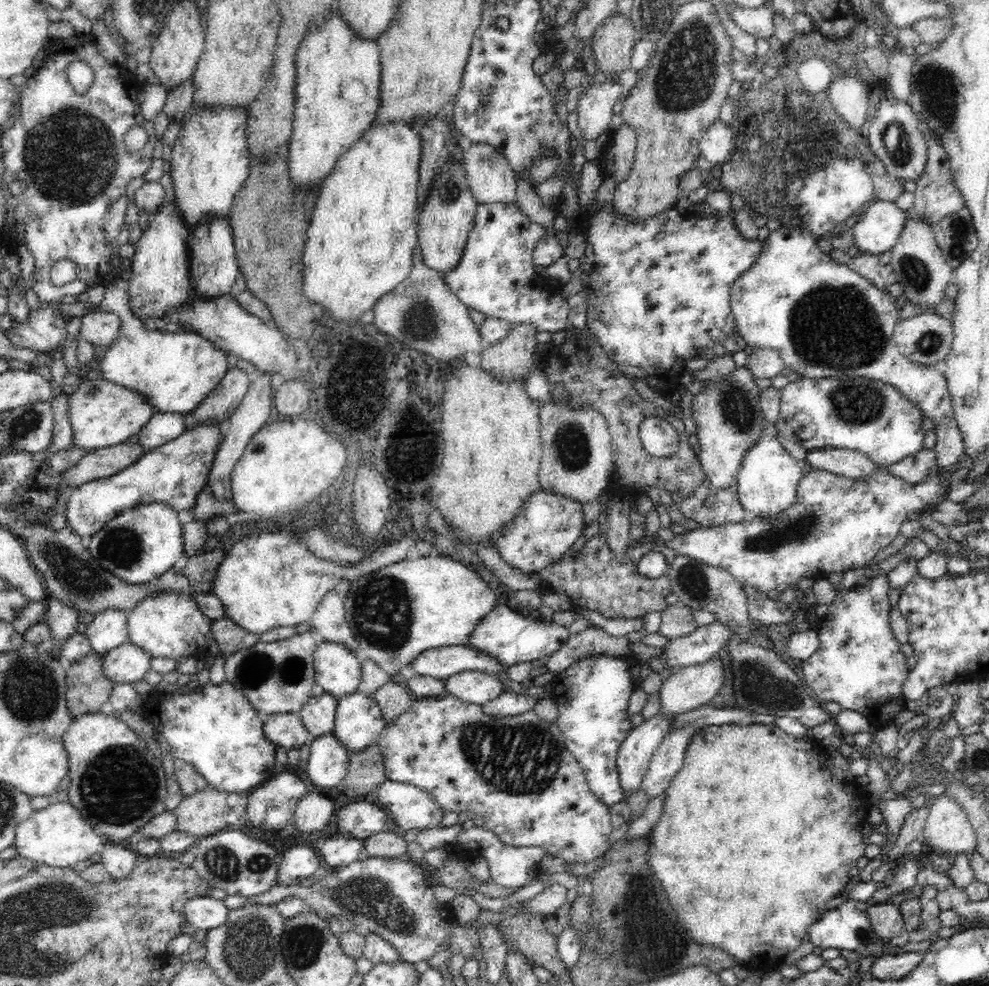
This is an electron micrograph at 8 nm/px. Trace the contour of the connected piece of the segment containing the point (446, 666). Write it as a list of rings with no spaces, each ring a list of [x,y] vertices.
[[[466,645],[443,646],[421,654],[411,667],[416,676],[430,676],[446,680],[460,672],[480,670],[499,678],[508,667],[486,653],[470,649]]]

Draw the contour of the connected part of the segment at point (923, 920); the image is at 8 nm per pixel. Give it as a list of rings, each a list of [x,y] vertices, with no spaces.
[[[928,885],[920,888],[918,899],[921,904],[921,915],[919,925],[908,933],[908,942],[919,943],[930,938],[936,938],[940,928],[940,908],[935,886]]]

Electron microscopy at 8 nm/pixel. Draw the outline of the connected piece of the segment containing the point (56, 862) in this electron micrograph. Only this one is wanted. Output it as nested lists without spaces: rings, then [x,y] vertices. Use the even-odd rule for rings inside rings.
[[[58,802],[34,811],[30,818],[20,822],[15,830],[13,845],[18,854],[26,860],[48,866],[72,868],[82,860],[96,860],[104,841],[94,827],[85,821],[78,808],[66,802]]]

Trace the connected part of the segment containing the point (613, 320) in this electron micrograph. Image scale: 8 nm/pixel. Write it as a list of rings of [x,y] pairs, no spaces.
[[[604,206],[602,212],[598,210],[588,210],[586,214],[586,220],[582,222],[584,227],[587,229],[588,241],[594,249],[594,263],[592,265],[592,272],[590,273],[590,286],[596,288],[594,290],[588,290],[587,306],[588,318],[586,325],[592,336],[597,337],[597,342],[604,349],[604,352],[619,366],[620,372],[626,378],[635,378],[636,380],[644,380],[648,384],[648,388],[660,393],[664,396],[671,395],[675,390],[680,387],[680,377],[686,371],[686,362],[692,360],[692,358],[705,357],[704,354],[698,353],[698,348],[714,348],[717,349],[717,345],[721,345],[726,336],[736,335],[735,318],[732,315],[730,309],[730,288],[734,284],[734,280],[738,278],[743,271],[748,270],[752,265],[756,263],[759,255],[762,251],[762,242],[758,240],[747,240],[742,236],[738,228],[734,226],[731,218],[722,217],[715,218],[700,218],[700,238],[696,234],[696,222],[694,220],[688,220],[688,216],[680,216],[680,212],[674,210],[674,208],[660,212],[658,215],[652,215],[650,218],[629,218],[629,216],[622,216],[622,214],[614,215],[610,212],[610,206]]]

